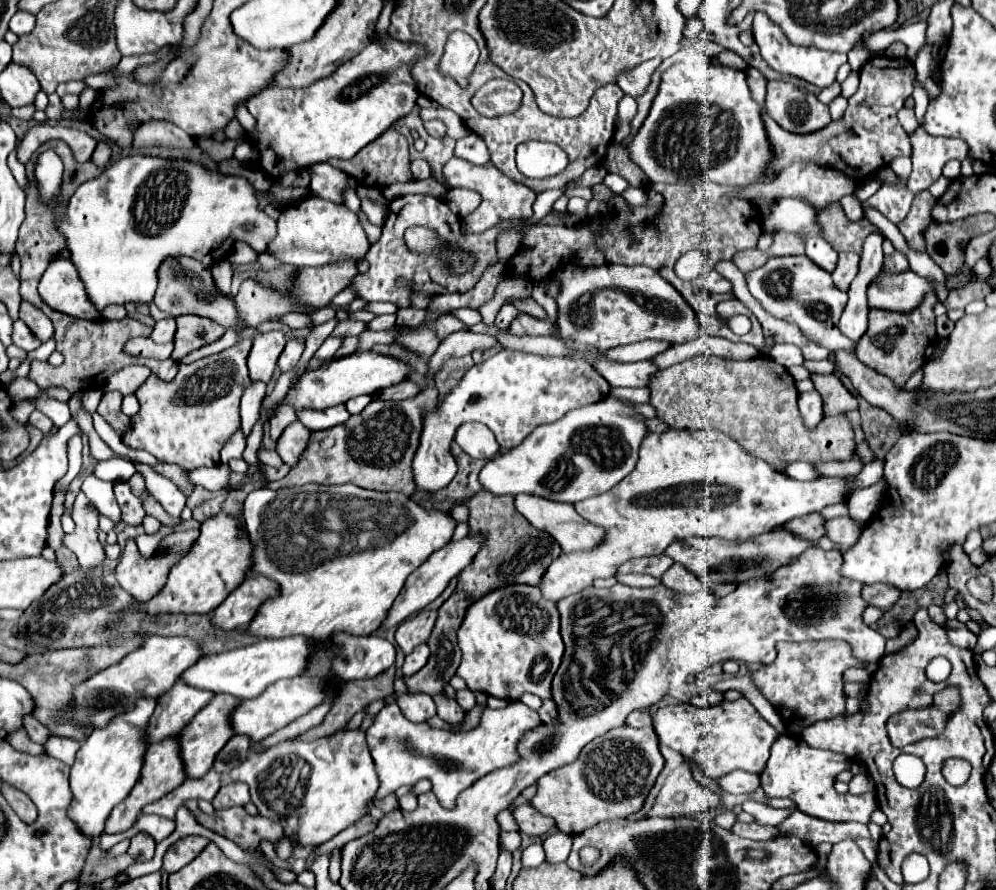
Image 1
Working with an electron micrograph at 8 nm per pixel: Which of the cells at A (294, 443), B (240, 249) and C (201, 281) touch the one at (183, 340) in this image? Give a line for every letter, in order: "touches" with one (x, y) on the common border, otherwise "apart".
A: apart
B: apart
C: touches (203, 316)

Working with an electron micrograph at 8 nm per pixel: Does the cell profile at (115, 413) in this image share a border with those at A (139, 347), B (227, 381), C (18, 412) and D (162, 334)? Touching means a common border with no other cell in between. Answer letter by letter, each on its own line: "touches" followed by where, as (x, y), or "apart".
A: apart
B: touches (128, 429)
C: apart
D: apart

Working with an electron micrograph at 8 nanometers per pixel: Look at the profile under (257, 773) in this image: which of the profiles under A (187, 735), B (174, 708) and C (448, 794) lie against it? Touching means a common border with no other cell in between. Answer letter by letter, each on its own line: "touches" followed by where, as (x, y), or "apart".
A: apart
B: apart
C: touches (374, 765)

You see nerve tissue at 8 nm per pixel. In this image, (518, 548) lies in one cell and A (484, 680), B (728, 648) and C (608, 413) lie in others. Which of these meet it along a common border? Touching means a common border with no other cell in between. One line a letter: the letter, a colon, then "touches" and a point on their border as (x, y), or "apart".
A: touches (472, 603)
B: apart
C: touches (498, 494)

